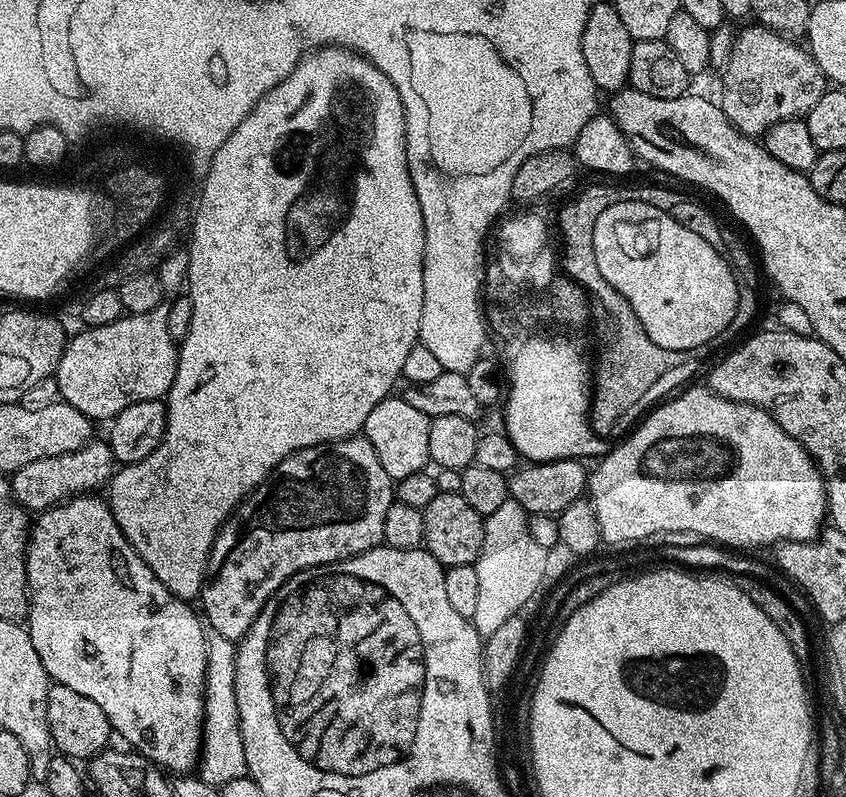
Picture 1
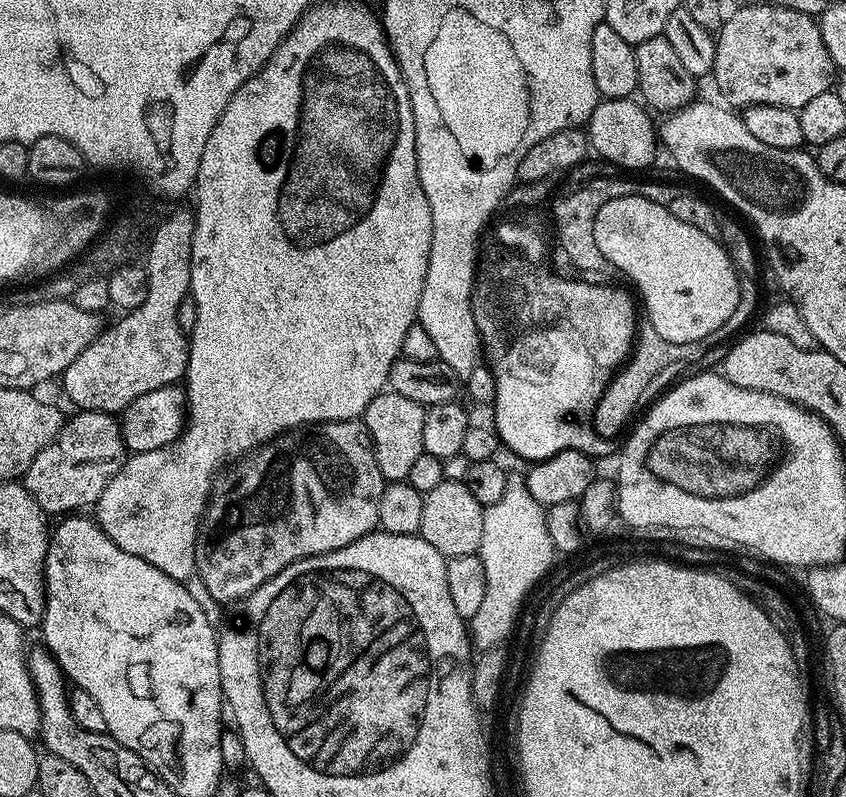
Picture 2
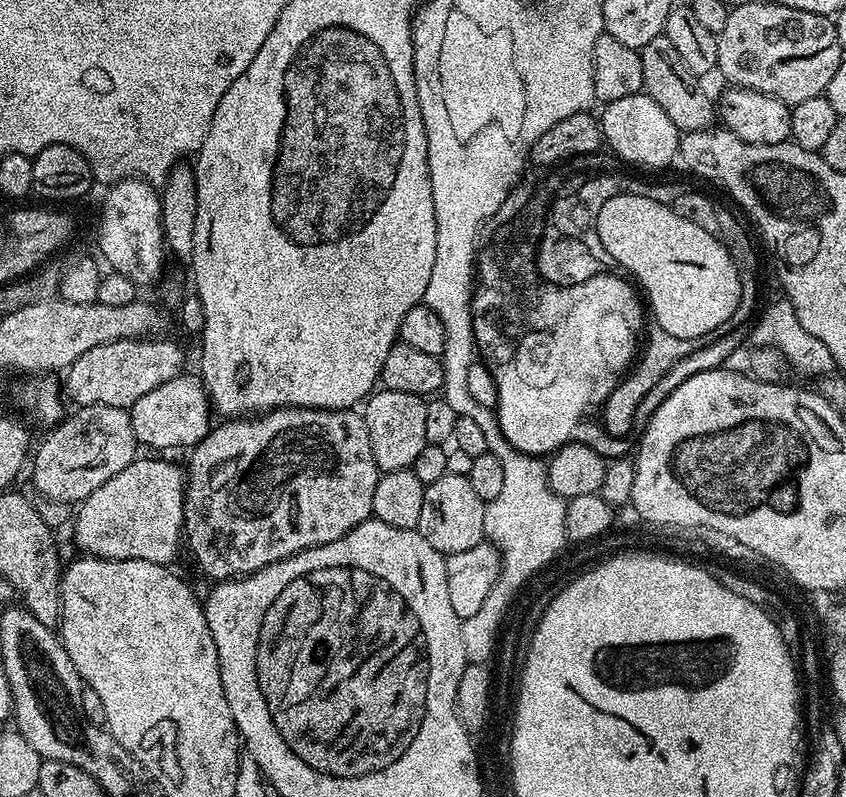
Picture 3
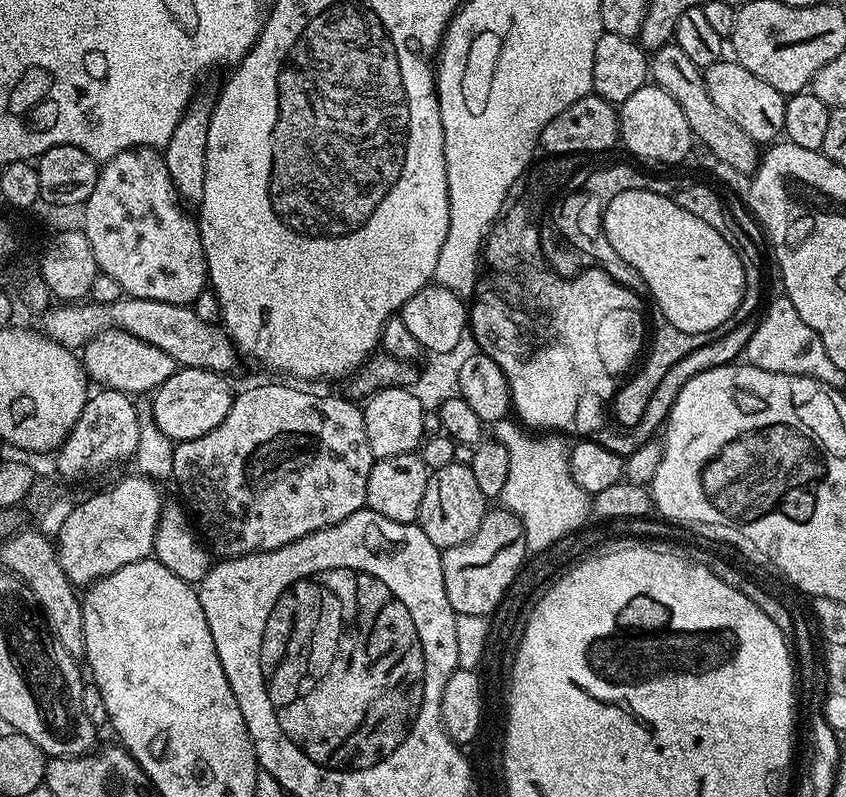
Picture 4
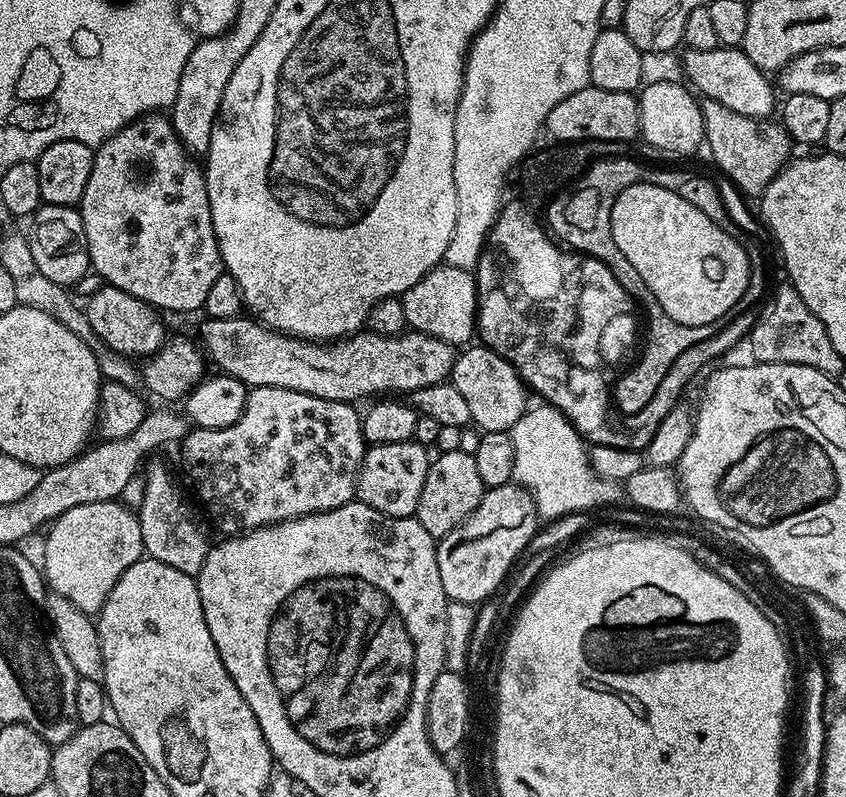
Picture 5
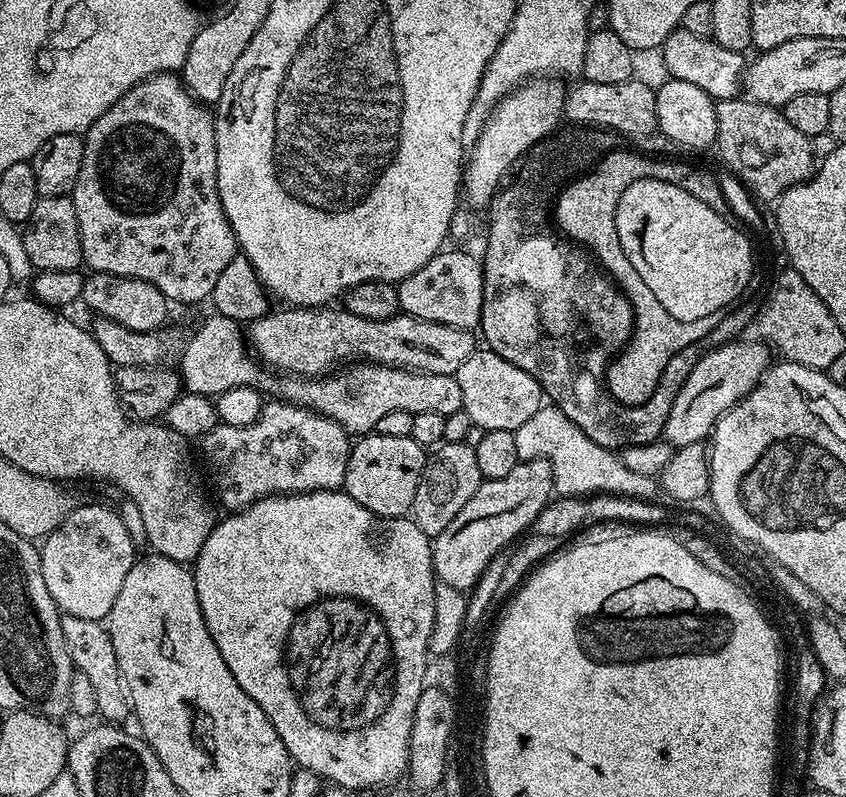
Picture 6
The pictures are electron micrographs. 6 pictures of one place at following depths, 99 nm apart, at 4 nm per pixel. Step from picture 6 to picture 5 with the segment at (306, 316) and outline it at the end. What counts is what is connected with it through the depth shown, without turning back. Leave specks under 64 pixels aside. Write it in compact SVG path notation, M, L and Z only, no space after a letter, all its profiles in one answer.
M243 315L225 320L205 319L198 340L207 359L211 363L213 360L223 375L238 378L243 384L248 385L249 389L278 386L282 390L314 394L314 398L347 402L357 402L356 400L362 399L363 396L375 397L377 394L411 394L435 384L445 383L452 375L452 364L457 358L453 345L411 330L405 330L399 336L383 336L371 330L361 330L344 337L343 340L328 343L300 340L297 336L286 336L283 332L275 332L273 328L265 328L255 318L244 319Z

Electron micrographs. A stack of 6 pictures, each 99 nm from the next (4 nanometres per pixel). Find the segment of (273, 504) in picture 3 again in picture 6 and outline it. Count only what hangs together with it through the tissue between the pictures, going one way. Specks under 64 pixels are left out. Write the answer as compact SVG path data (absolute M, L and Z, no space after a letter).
M276 398L265 403L258 418L250 422L250 426L217 423L214 430L202 437L202 444L214 496L216 491L215 499L220 499L228 510L243 510L249 508L255 500L264 500L268 496L343 489L353 441L350 433L338 422L321 416L319 412L313 412L311 408L302 408L298 404L289 404L287 400Z

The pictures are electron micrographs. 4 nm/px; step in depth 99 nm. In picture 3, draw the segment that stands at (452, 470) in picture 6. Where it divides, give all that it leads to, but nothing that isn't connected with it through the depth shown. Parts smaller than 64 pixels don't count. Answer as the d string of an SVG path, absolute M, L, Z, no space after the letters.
M447 473L438 482L430 482L424 489L422 515L418 517L418 531L434 550L445 557L462 554L474 546L485 543L484 505L486 501L470 486L467 476Z

